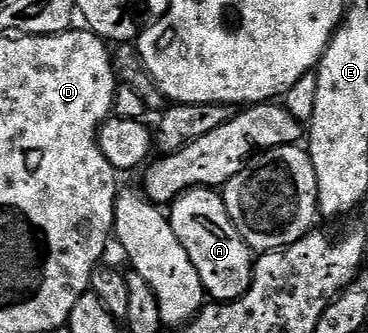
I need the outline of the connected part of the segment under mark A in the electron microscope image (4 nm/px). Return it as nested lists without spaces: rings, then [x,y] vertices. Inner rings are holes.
[[[197,188],[181,194],[171,203],[170,221],[174,236],[178,236],[186,256],[198,268],[205,295],[212,302],[233,302],[248,291],[254,273],[254,252],[234,228],[223,197],[215,189]]]

